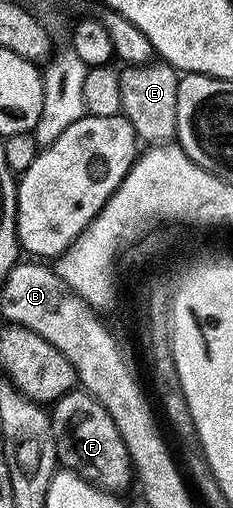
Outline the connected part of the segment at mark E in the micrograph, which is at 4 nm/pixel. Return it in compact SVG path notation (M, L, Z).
M153 62L150 64L129 64L119 69L122 86L121 113L127 118L141 141L149 145L171 141L176 134L178 114L178 86L180 76L170 64Z

